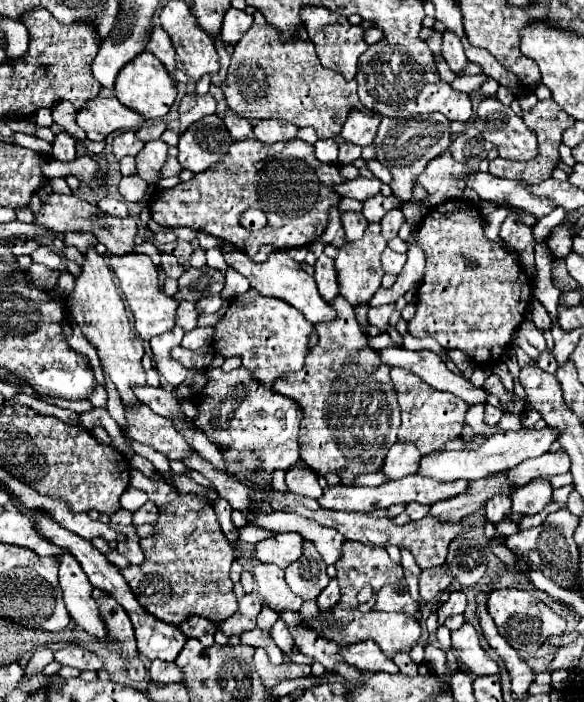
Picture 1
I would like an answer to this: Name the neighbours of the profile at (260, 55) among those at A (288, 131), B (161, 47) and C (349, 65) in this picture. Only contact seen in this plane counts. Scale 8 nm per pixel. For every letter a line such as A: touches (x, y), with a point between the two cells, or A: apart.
A: touches (278, 119)
B: apart
C: touches (328, 67)

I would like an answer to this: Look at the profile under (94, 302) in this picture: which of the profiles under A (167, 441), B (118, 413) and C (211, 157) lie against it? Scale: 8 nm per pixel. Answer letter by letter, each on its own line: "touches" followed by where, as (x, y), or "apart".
A: touches (134, 408)
B: touches (117, 391)
C: apart

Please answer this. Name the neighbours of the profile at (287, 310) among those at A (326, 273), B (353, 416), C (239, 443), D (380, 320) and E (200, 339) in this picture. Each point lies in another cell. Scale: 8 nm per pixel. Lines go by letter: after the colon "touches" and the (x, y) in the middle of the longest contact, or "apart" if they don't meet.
A: apart
B: touches (293, 371)
C: touches (256, 379)
D: apart
E: touches (212, 335)

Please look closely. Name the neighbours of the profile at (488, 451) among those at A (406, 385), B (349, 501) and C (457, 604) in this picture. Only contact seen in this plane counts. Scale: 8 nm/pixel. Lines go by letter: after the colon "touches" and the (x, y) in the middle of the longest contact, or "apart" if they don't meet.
A: touches (430, 451)
B: touches (440, 480)
C: apart

